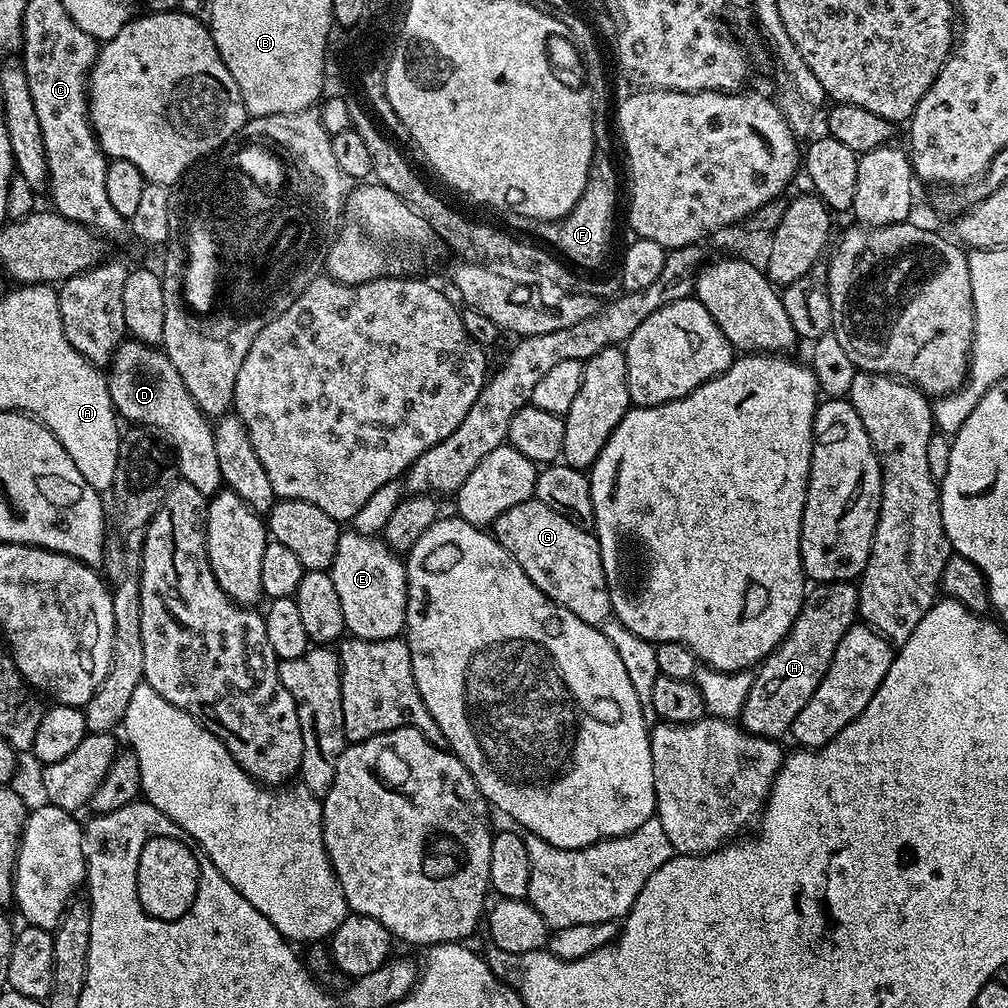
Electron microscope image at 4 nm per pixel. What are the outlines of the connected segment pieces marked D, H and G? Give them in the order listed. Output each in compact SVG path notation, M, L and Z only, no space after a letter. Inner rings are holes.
M133 340L120 344L108 367L108 389L117 413L125 421L128 419L129 423L160 430L166 439L173 440L171 451L178 461L178 472L183 483L194 486L205 498L211 498L221 491L213 427L194 402L181 375L163 349Z
M836 580L833 584L817 583L813 588L816 589L813 592L811 589L805 595L804 605L801 606L794 626L786 634L786 638L755 669L750 694L746 694L746 706L742 706L742 714L738 718L744 731L751 732L753 736L781 738L780 736L787 737L791 733L794 718L798 718L798 714L802 714L802 706L806 706L806 702L810 702L814 690L818 690L818 686L834 658L834 650L838 650L838 642L842 642L846 630L850 630L852 625L857 623L860 593L855 583Z
M533 498L503 512L495 522L494 535L542 594L578 614L582 622L600 626L612 616L600 541L589 529L578 527L570 518L562 518L558 510L550 510L550 506Z

